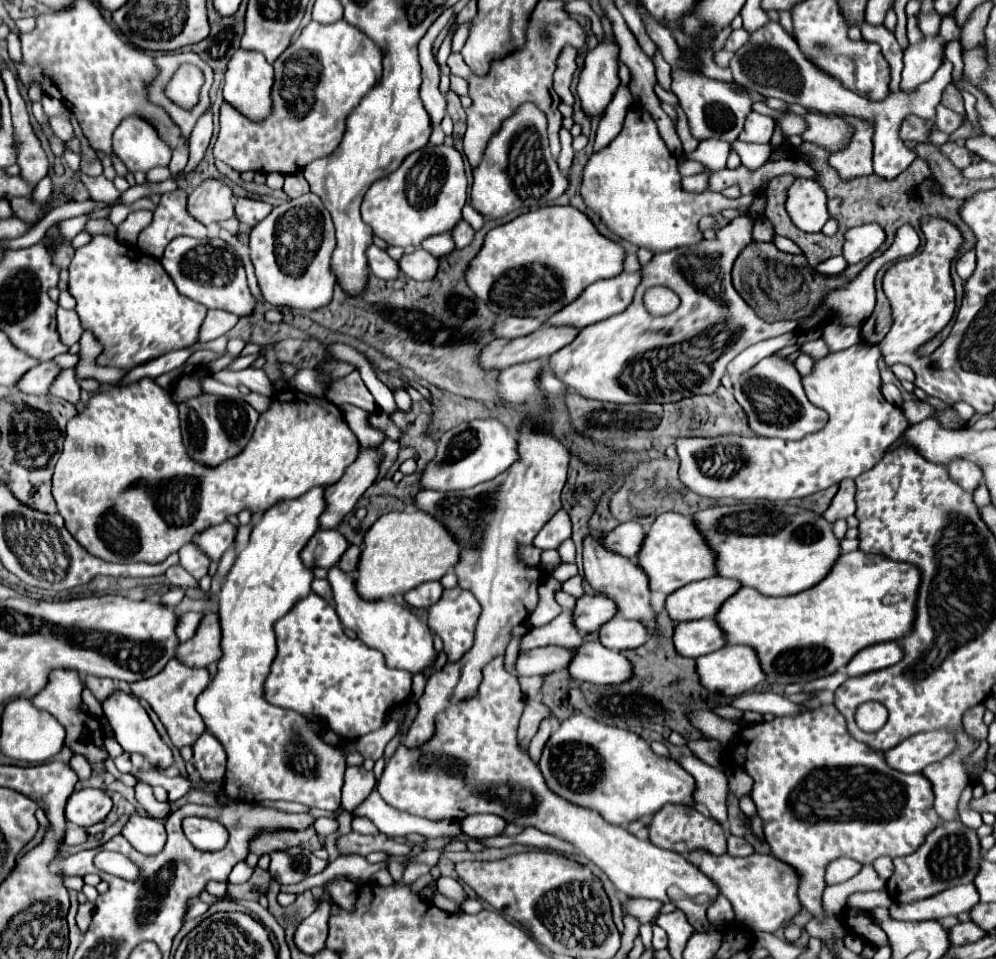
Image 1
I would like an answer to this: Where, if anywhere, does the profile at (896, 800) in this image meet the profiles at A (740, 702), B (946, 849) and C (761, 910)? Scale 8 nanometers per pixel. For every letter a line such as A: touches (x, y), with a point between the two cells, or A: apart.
A: touches (790, 714)
B: touches (919, 845)
C: touches (794, 871)

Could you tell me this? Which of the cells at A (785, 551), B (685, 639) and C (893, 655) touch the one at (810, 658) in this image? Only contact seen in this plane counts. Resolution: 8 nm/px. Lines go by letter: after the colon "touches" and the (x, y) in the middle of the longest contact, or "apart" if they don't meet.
A: touches (793, 593)
B: touches (722, 629)
C: touches (867, 647)

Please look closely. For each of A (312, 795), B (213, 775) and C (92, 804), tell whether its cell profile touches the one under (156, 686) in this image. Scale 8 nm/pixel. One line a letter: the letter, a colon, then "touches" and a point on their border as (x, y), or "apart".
A: touches (196, 708)
B: touches (198, 738)
C: apart

